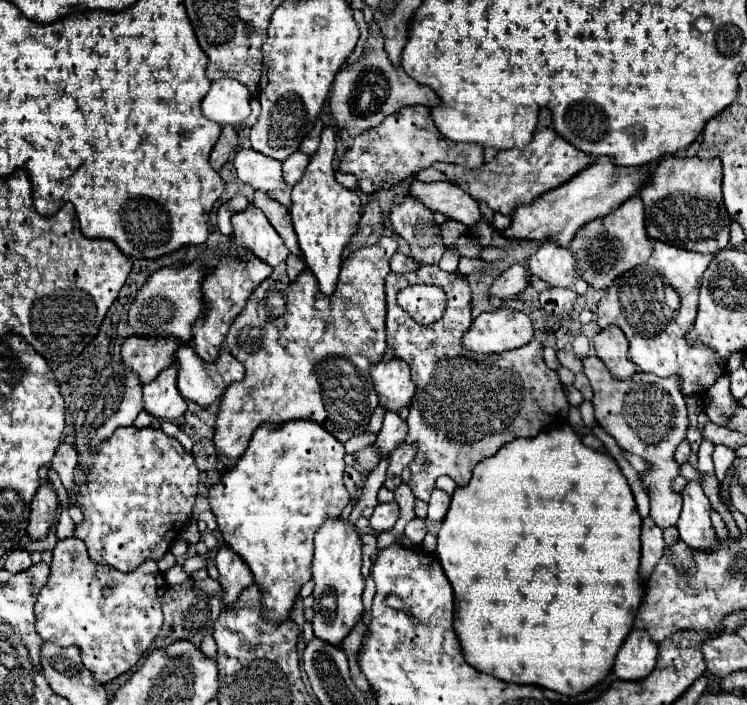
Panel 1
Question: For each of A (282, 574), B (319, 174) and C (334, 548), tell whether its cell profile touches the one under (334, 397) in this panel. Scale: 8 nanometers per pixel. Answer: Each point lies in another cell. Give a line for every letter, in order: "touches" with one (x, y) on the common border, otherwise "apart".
A: touches (280, 423)
B: touches (318, 285)
C: apart

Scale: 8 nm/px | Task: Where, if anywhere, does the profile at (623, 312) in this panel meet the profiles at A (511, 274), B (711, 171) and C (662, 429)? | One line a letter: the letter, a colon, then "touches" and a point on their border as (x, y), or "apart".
A: apart
B: touches (683, 248)
C: touches (666, 377)

